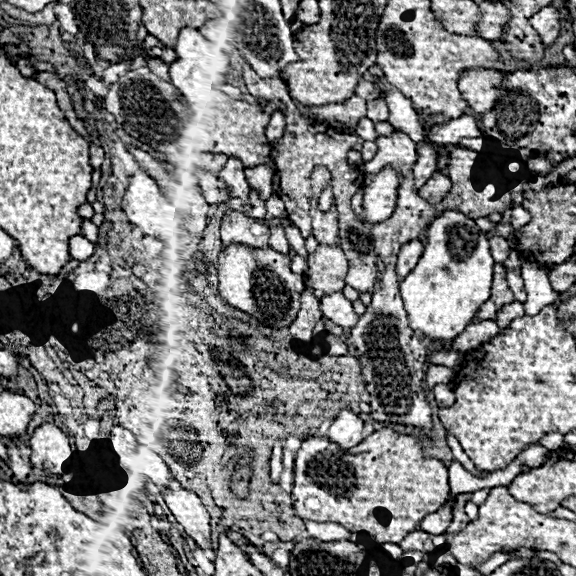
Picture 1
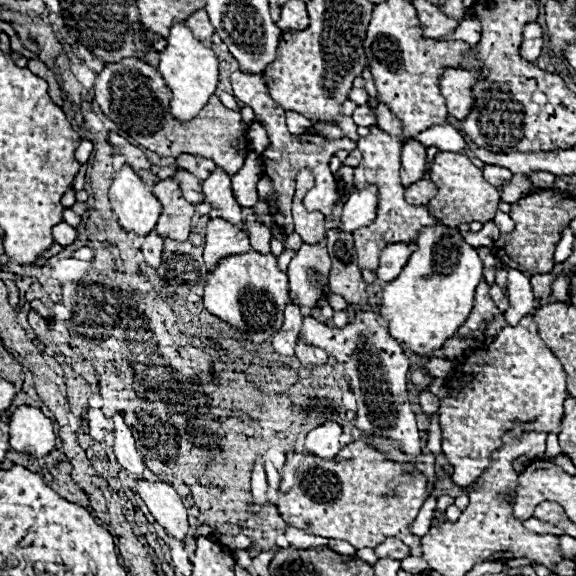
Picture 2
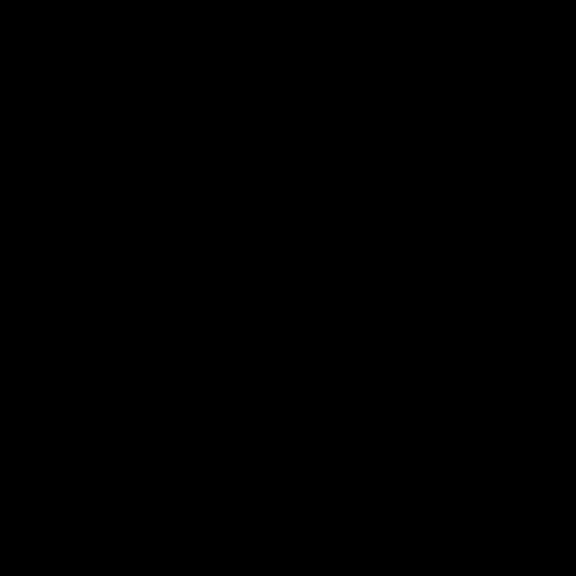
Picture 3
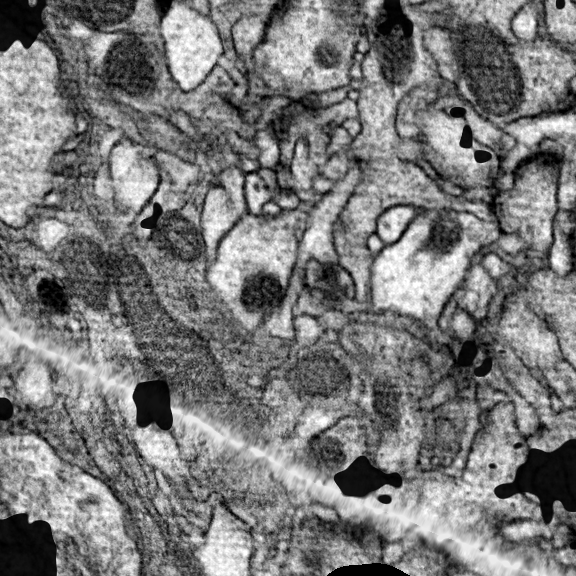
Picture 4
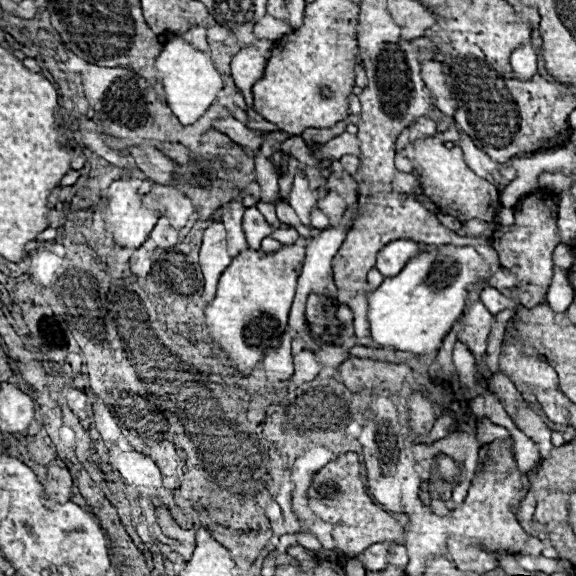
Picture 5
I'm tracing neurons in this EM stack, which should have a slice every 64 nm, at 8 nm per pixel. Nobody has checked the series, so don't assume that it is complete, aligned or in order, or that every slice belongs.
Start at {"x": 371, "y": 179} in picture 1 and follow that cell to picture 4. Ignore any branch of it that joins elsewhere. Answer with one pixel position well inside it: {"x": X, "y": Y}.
{"x": 319, "y": 243}

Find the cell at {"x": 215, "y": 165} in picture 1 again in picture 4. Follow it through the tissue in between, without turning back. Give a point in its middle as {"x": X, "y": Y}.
{"x": 219, "y": 120}

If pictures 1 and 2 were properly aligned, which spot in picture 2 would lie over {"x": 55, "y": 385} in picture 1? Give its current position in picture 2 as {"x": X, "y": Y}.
{"x": 41, "y": 373}

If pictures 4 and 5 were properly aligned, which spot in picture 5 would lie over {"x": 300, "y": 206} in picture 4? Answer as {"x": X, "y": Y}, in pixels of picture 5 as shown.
{"x": 299, "y": 241}

